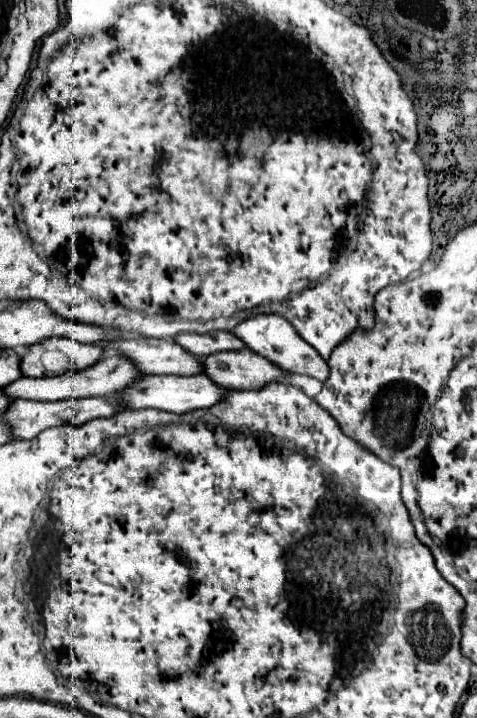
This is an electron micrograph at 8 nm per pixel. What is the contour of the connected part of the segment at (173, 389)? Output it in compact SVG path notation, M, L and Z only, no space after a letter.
M143 376L139 382L135 382L131 388L123 390L121 396L129 408L155 408L155 410L167 410L175 414L187 414L193 410L207 410L215 406L219 400L227 398L229 388L219 388L213 380L207 380L207 376Z

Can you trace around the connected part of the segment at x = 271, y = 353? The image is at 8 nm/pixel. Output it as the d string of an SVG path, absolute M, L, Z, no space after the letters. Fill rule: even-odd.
M279 314L255 316L251 320L245 320L245 322L241 322L235 328L235 334L247 344L247 348L251 348L257 354L265 356L267 360L271 360L273 364L277 364L285 372L291 372L291 374L307 374L307 376L313 376L313 378L317 378L321 382L325 382L327 376L329 376L329 366L319 356L319 352L315 352L315 348L311 348L311 344L307 344L295 332L295 328L283 316L279 316Z

